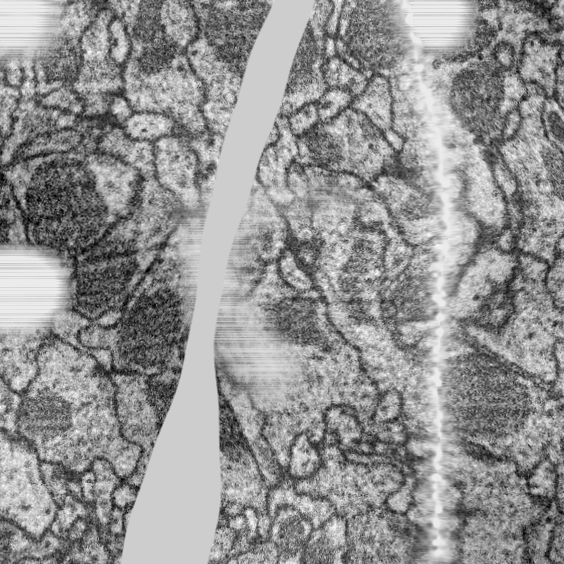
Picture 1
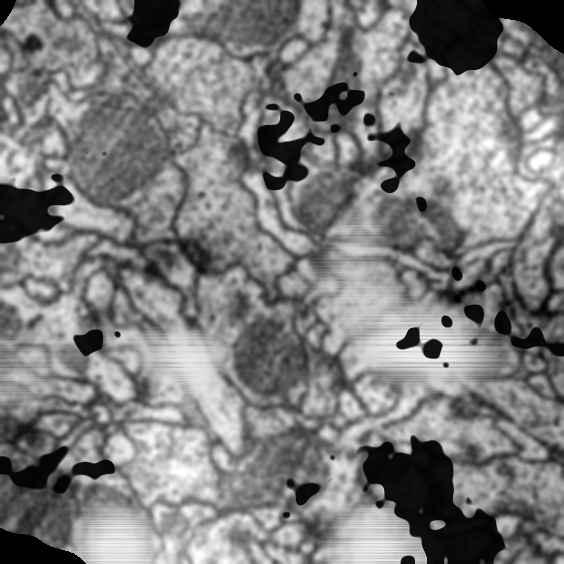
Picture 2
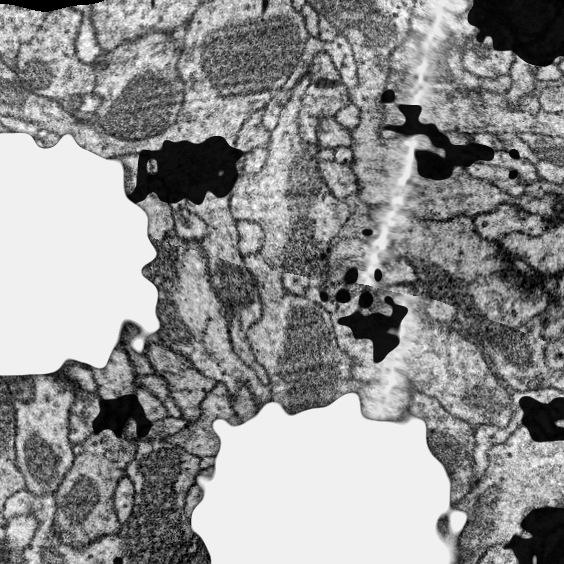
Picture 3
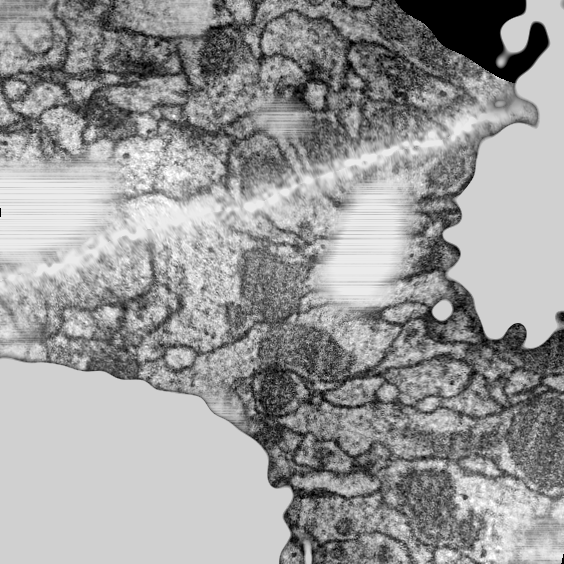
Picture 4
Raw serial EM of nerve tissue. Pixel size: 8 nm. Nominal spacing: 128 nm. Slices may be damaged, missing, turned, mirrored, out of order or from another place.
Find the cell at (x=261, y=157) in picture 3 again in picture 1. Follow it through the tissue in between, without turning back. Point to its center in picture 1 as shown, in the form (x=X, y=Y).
(x=298, y=183)

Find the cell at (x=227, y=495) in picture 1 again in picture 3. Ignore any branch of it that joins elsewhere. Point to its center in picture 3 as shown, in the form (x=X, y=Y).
(x=209, y=438)

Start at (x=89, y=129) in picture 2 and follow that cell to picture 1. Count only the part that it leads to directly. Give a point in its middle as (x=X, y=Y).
(x=380, y=541)

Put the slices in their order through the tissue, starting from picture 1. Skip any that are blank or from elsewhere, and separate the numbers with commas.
1, 4, 3, 2

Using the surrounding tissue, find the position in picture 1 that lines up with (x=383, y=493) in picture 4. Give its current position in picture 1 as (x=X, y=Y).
(x=498, y=137)

